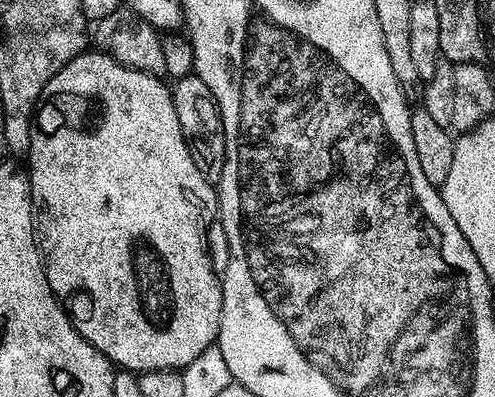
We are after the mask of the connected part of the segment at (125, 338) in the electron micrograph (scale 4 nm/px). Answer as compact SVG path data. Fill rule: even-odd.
M88 50L83 52L77 58L73 58L73 62L66 64L61 70L57 70L57 74L53 74L53 78L49 78L49 82L45 86L43 96L39 99L39 104L35 107L35 115L31 125L31 150L29 153L29 161L31 160L31 168L29 164L29 175L31 177L31 198L37 209L37 232L41 237L41 255L43 257L43 269L47 275L47 281L51 287L51 292L60 298L71 296L80 288L85 295L91 299L91 316L87 316L83 321L78 321L77 327L81 335L90 342L102 356L106 356L112 365L118 366L120 369L136 374L152 372L153 370L161 370L162 368L173 368L182 370L187 367L189 362L193 362L193 358L197 358L197 354L201 354L201 350L212 347L219 338L219 323L223 317L223 285L221 283L220 273L215 272L215 268L211 265L211 256L207 253L207 244L203 241L203 235L207 232L207 212L211 214L218 213L219 197L216 189L213 187L212 181L206 180L201 174L201 170L197 170L193 158L189 158L189 146L185 142L185 138L181 134L181 122L177 122L177 110L173 106L173 98L171 97L171 88L163 85L164 81L157 76L151 76L147 72L141 70L133 70L126 68L124 64L119 64L106 52L98 50Z

